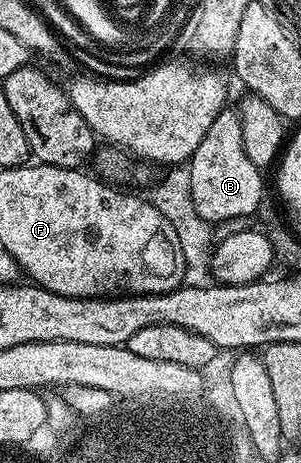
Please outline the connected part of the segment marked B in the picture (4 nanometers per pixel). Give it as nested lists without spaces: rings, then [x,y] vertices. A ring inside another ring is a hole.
[[[237,110],[221,111],[216,121],[212,121],[208,133],[204,133],[204,141],[196,145],[193,155],[188,160],[192,201],[200,217],[211,225],[226,223],[229,219],[242,219],[245,215],[253,216],[264,194],[263,172],[256,165],[252,165],[252,161],[248,161],[248,153],[244,153],[241,120]]]

